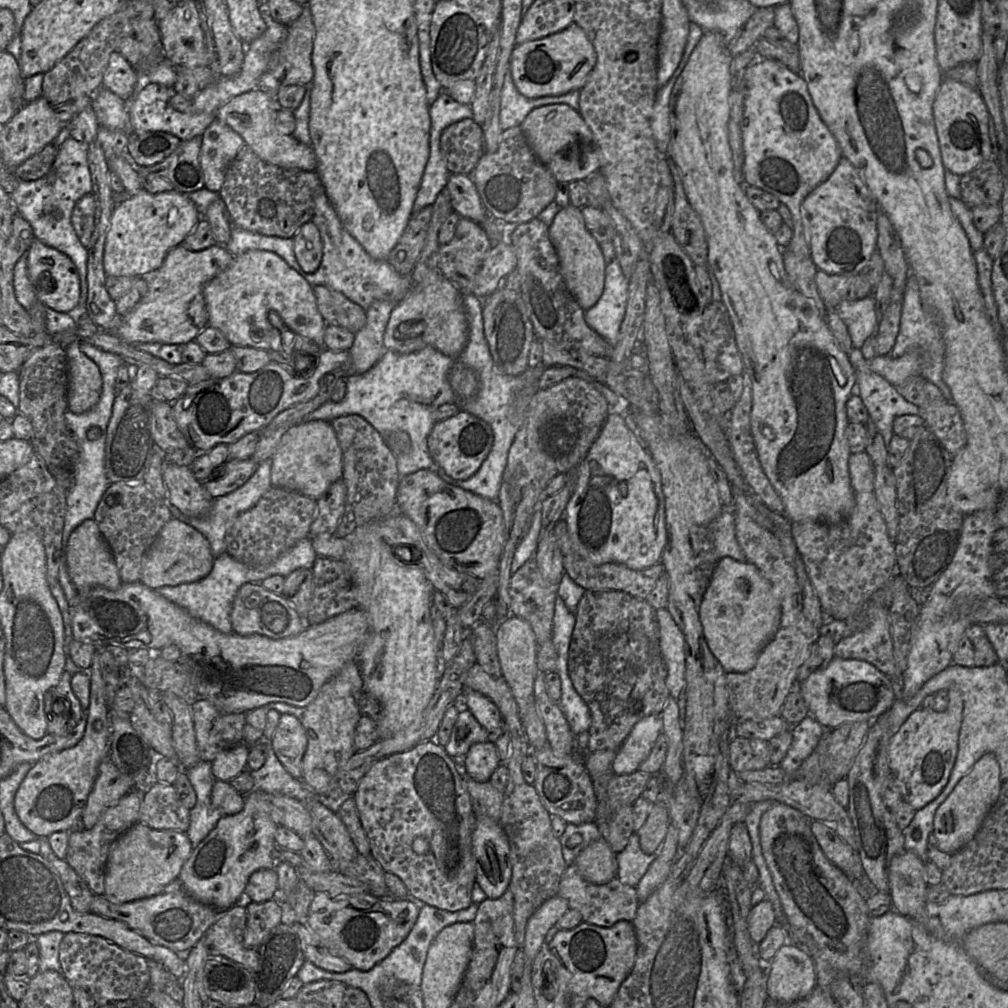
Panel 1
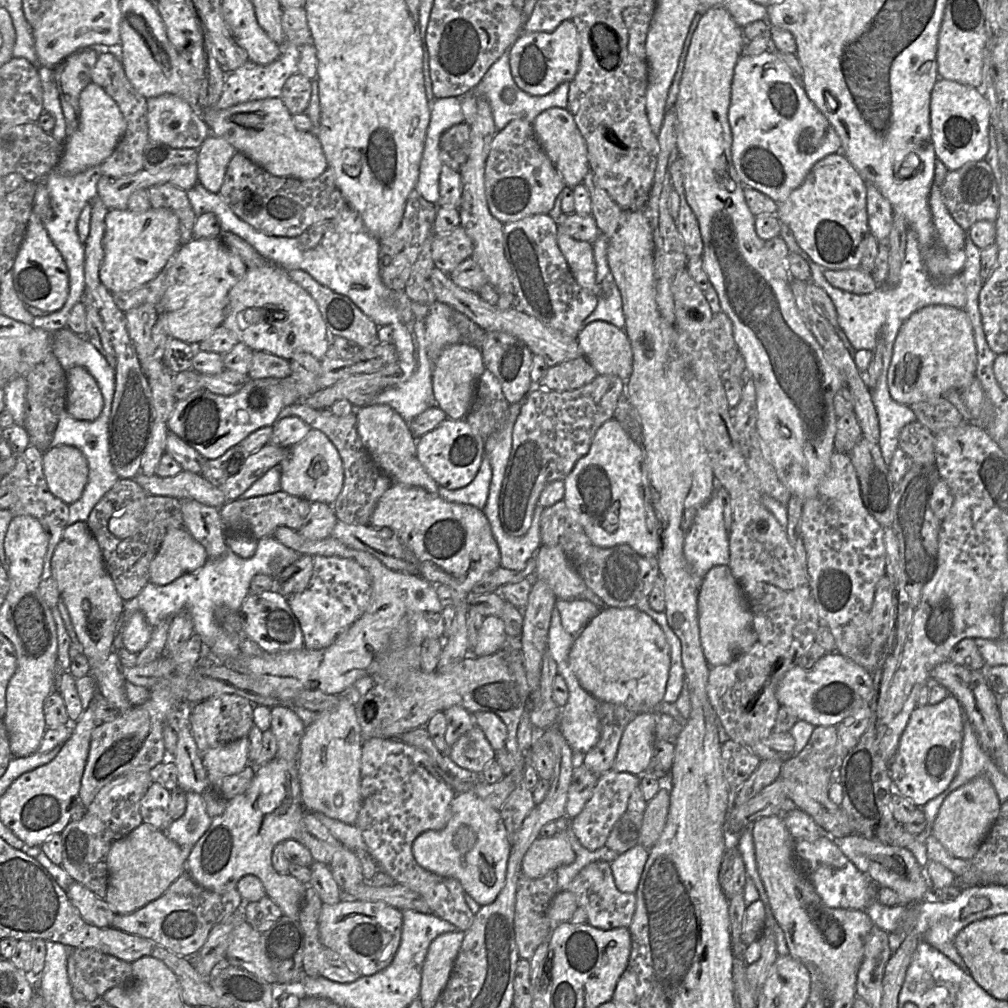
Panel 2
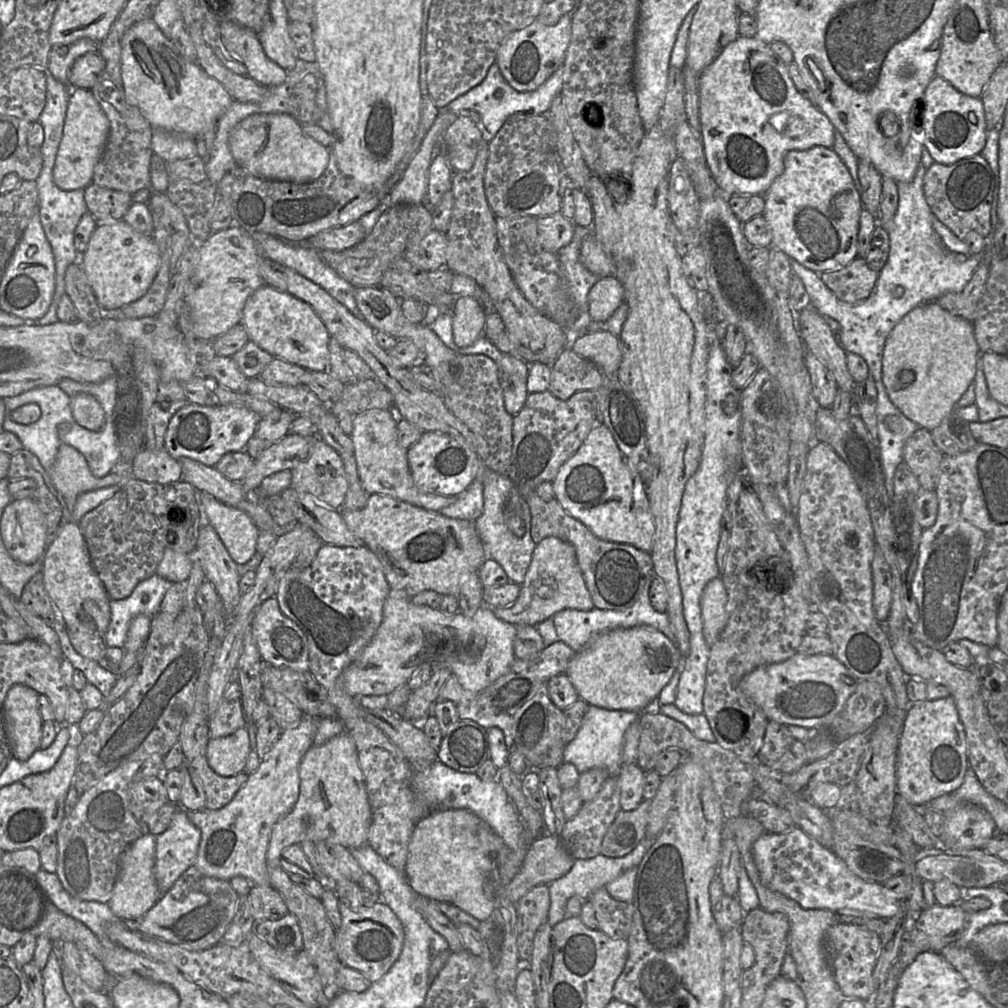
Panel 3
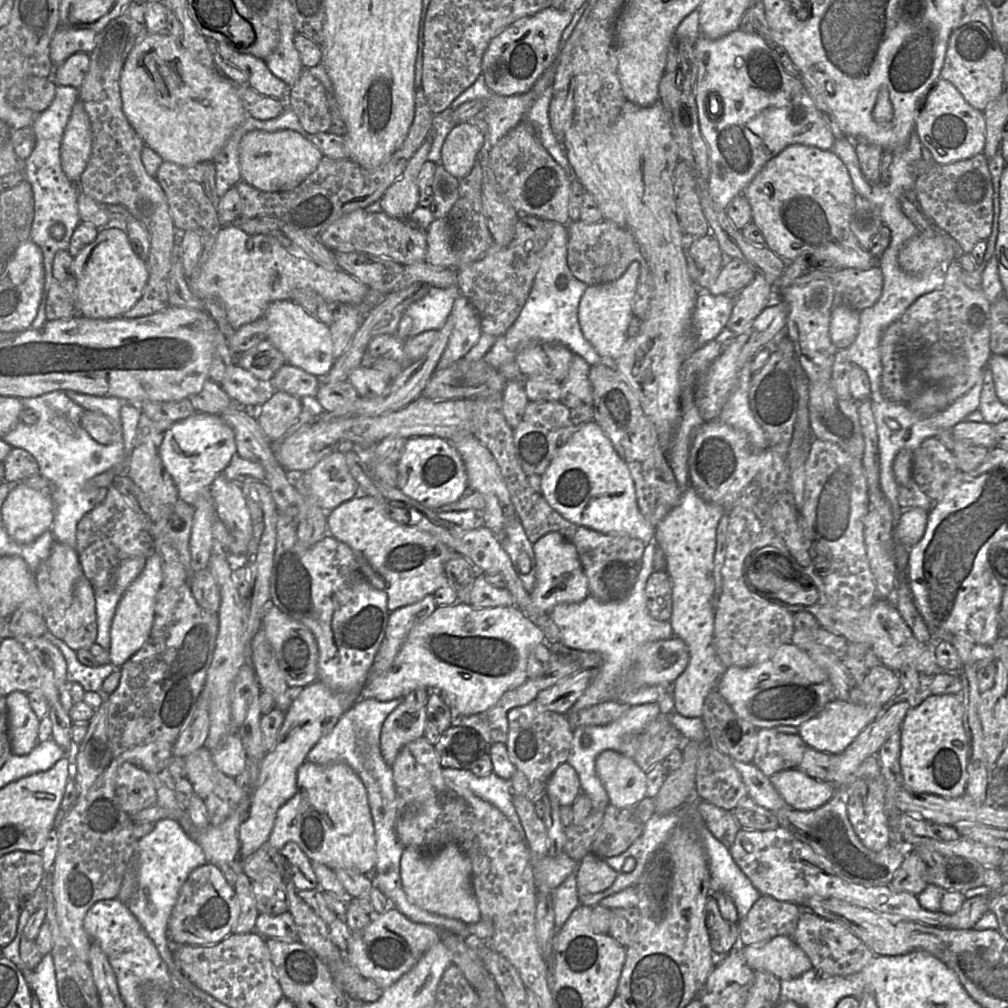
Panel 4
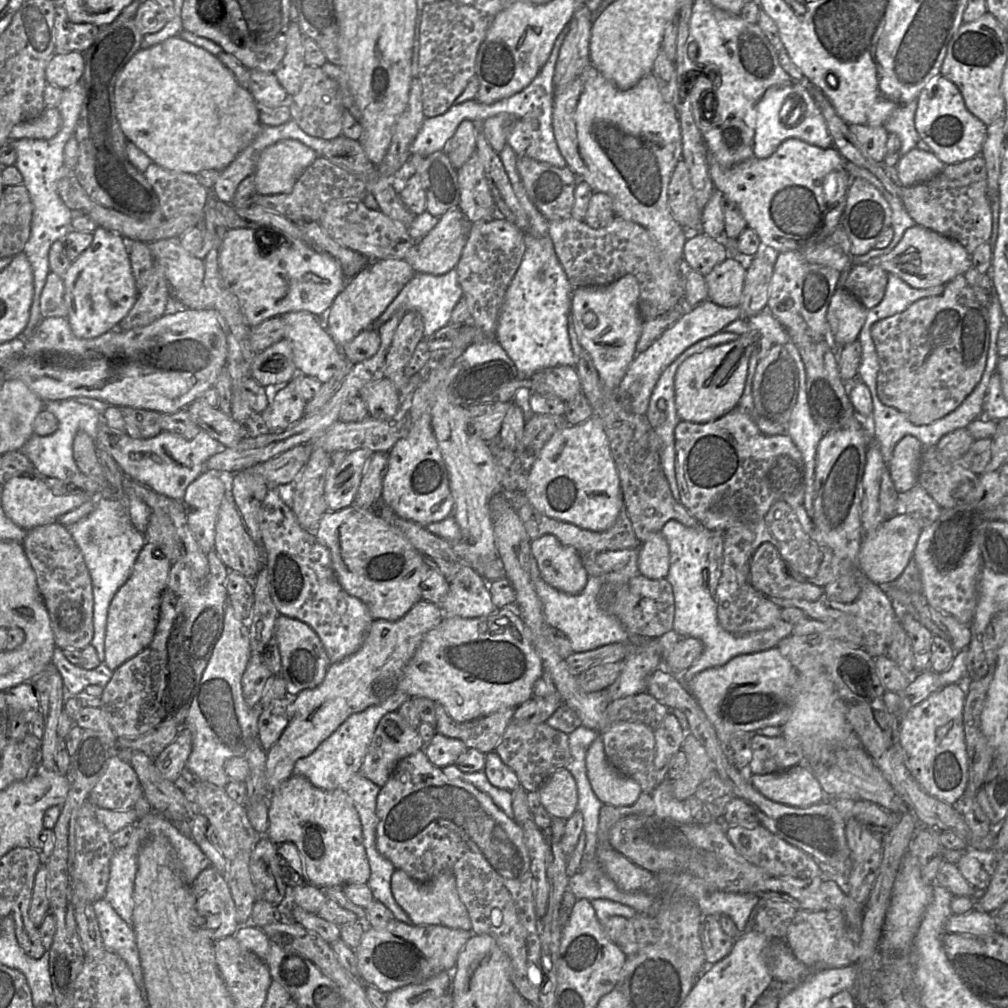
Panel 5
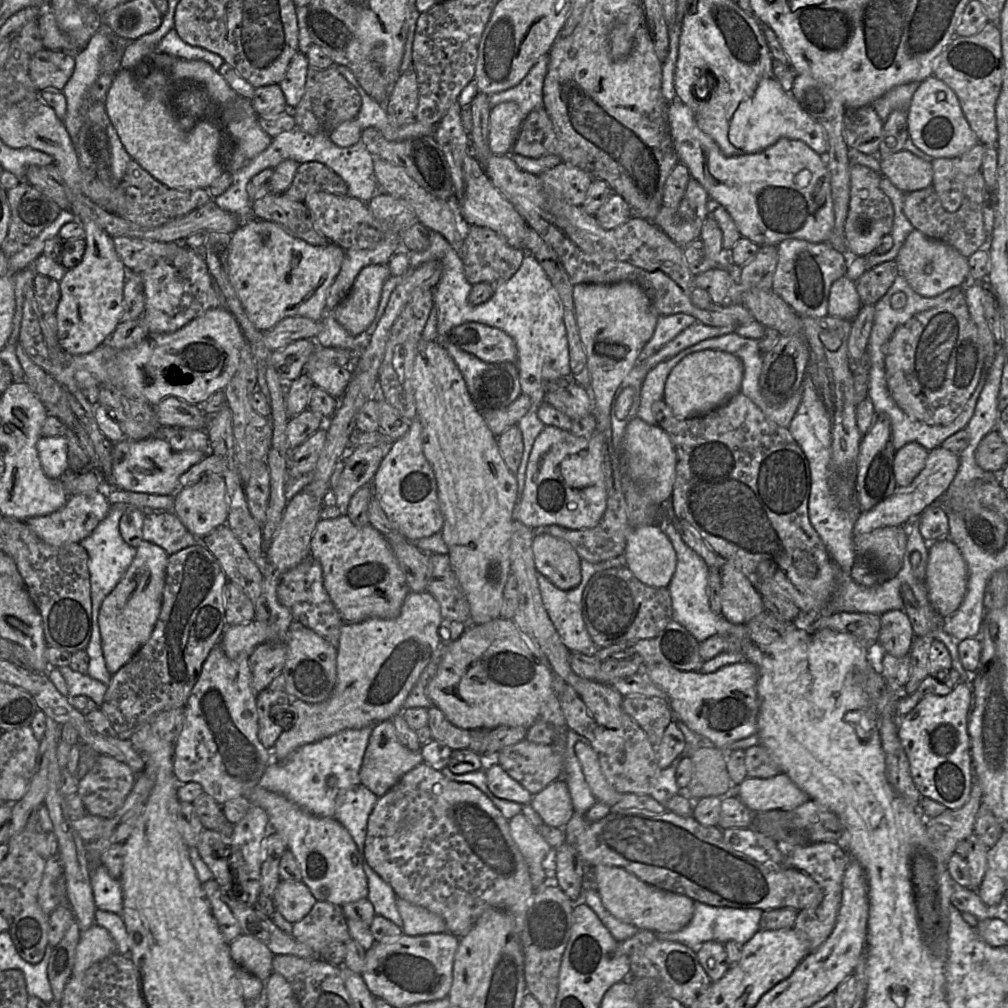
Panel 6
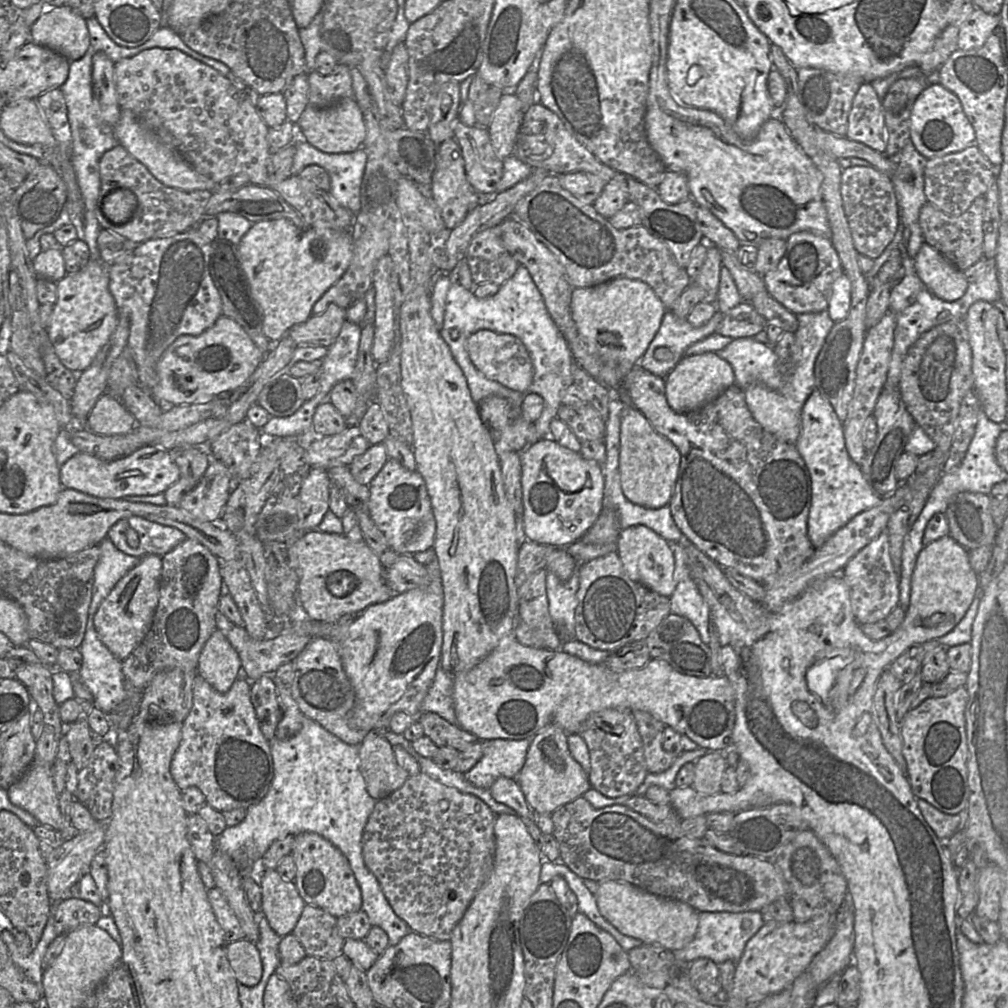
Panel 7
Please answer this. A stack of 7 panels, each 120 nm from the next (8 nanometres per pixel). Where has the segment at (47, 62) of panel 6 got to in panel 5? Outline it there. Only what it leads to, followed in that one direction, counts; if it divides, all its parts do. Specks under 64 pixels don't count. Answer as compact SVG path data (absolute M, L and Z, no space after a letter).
M82 52L54 54L45 69L45 79L61 89L67 89L78 83L84 71Z

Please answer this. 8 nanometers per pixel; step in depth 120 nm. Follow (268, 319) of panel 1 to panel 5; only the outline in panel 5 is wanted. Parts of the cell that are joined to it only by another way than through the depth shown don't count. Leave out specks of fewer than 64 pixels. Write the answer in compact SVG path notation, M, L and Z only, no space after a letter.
M289 312L281 316L285 325L284 339L288 340L293 351L293 360L298 373L320 381L329 381L348 361L339 346L334 342L321 319L309 312Z

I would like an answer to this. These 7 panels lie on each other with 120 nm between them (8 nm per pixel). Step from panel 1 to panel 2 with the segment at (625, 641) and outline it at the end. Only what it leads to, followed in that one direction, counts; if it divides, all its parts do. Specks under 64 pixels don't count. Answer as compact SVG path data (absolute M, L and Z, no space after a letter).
M598 700L600 738L586 754L583 764L598 776L611 771L617 755L619 742L626 726L640 713L655 712L656 709L636 712L624 704Z

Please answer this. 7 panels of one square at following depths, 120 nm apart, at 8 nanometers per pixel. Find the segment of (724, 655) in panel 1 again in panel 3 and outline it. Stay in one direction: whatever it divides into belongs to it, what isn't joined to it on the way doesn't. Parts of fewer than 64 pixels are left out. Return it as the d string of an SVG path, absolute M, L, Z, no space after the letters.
M721 576L710 580L701 597L703 633L711 647L719 638L727 621L727 592Z

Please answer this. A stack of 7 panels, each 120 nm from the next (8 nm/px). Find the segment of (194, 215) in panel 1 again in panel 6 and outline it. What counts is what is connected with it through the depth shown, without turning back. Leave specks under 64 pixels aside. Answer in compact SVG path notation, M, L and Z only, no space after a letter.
M81 219L81 222L86 249L81 262L67 270L59 282L61 297L55 313L58 342L69 355L89 353L107 342L124 311L126 268L115 250L113 237L92 219Z

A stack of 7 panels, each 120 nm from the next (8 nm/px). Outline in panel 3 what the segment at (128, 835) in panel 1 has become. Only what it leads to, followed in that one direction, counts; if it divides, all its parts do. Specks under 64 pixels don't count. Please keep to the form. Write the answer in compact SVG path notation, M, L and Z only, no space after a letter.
M144 832L120 856L119 872L111 899L112 912L121 919L141 918L162 896L154 875L156 835Z

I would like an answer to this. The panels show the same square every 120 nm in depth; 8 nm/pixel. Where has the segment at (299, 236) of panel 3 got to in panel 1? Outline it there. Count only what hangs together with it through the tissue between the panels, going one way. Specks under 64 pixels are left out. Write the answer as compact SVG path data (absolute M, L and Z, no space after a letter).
M244 145L229 165L225 180L219 191L231 215L231 222L238 228L266 236L292 238L314 215L314 192L323 185L316 171L304 171L296 168L284 168L259 158L254 151Z

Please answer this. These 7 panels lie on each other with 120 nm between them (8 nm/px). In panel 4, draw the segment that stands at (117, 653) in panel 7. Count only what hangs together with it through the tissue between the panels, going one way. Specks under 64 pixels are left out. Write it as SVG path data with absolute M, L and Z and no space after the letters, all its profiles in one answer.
M157 552L146 558L143 570L127 587L118 602L111 623L110 648L108 650L110 663L116 667L121 667L149 637L154 621L156 596L163 581L161 558Z

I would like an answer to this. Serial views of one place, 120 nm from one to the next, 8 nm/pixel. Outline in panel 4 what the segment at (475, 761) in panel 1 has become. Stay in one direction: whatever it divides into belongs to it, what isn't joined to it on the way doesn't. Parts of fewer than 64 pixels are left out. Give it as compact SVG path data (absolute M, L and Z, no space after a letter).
M450 726L434 744L442 768L470 770L471 766L485 753L489 745L474 729L464 726Z

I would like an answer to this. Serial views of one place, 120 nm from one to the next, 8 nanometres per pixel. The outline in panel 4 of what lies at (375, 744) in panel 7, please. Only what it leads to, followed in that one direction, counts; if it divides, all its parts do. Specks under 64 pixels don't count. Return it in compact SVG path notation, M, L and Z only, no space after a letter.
M405 701L388 715L380 734L380 751L388 766L406 744L424 736L427 721L426 706L413 707Z

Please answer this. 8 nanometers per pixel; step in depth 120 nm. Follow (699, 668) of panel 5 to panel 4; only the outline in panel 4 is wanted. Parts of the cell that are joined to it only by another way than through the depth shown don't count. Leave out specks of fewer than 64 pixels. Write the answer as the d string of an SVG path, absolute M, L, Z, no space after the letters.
M690 485L681 495L677 506L656 527L654 542L666 558L666 572L672 586L672 615L670 623L673 636L681 638L688 646L690 659L683 673L672 683L674 711L683 717L702 716L703 703L718 680L725 672L724 666L716 656L713 636L715 617L715 588L713 578L716 531L719 520L727 512L724 507L705 501Z

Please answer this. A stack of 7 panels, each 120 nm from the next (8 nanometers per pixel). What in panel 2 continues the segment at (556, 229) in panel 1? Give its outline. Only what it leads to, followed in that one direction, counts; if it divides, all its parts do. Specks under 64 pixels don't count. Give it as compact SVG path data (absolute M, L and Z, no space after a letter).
M559 227L557 242L578 285L596 296L600 294L592 243L576 240Z

